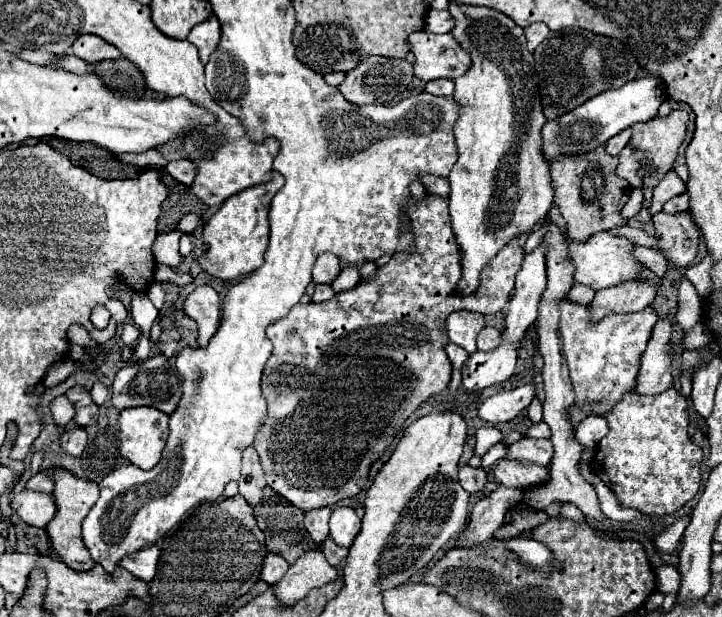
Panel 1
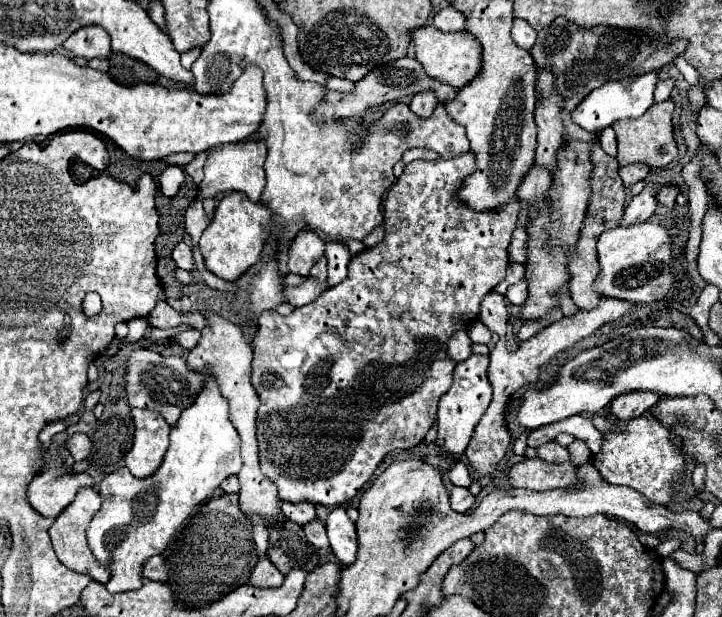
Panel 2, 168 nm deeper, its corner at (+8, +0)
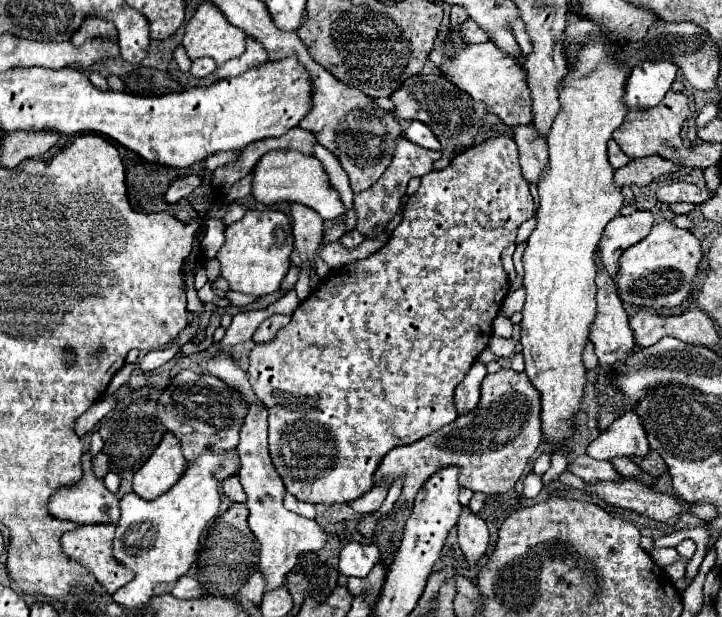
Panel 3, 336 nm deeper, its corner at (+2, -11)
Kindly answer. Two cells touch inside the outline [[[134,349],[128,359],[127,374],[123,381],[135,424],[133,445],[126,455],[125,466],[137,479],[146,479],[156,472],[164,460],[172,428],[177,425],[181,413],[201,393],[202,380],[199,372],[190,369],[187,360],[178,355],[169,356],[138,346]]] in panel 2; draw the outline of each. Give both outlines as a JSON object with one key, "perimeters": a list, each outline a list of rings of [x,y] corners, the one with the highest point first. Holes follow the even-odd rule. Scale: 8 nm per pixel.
{"perimeters":[[[[134,347],[127,362],[127,374],[123,381],[125,396],[130,407],[155,409],[172,428],[177,425],[180,415],[193,404],[197,394],[201,393],[202,380],[197,371],[193,371],[178,355],[156,353],[150,348]]],[[[132,408],[131,414],[135,432],[125,466],[137,479],[146,479],[156,472],[164,460],[172,426],[155,409]]]]}

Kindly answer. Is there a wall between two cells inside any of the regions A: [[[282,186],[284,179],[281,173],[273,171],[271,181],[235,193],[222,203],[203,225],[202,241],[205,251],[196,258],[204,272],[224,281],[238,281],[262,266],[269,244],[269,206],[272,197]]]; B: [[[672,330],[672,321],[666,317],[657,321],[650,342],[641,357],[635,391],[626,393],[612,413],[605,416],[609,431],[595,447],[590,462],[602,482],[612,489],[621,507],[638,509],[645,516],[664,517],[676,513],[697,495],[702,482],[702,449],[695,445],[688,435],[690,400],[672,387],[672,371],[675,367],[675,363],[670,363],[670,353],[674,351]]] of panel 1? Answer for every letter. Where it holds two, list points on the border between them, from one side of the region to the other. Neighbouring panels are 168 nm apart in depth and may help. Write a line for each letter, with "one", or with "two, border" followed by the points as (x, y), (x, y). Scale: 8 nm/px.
A: one
B: two, border (671, 387), (655, 394), (642, 394), (635, 390)

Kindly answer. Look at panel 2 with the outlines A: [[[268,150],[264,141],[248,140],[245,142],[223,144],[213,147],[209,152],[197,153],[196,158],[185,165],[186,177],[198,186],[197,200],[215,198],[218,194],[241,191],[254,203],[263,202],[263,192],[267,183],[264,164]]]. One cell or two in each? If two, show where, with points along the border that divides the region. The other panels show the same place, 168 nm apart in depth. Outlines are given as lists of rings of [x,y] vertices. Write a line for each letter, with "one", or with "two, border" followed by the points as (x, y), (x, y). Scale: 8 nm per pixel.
A: two, border (209, 152), (202, 169), (204, 173), (203, 179), (197, 184)

